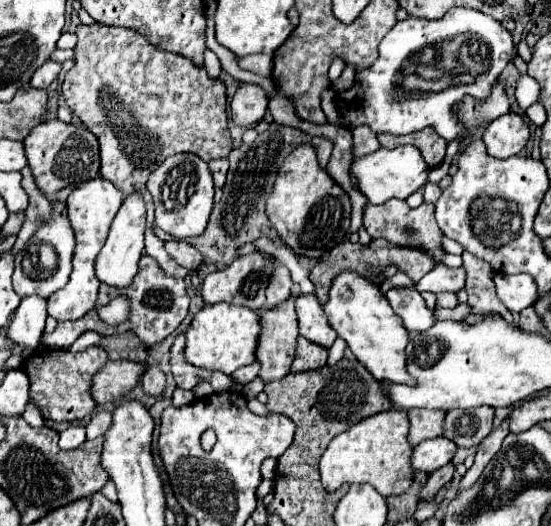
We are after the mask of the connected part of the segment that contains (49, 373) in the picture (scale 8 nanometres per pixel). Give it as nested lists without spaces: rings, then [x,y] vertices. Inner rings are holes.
[[[88,347],[82,353],[70,353],[64,349],[38,349],[30,361],[24,361],[22,369],[30,377],[30,395],[46,419],[76,421],[90,415],[98,405],[92,397],[92,377],[106,363],[108,353],[102,347]]]

